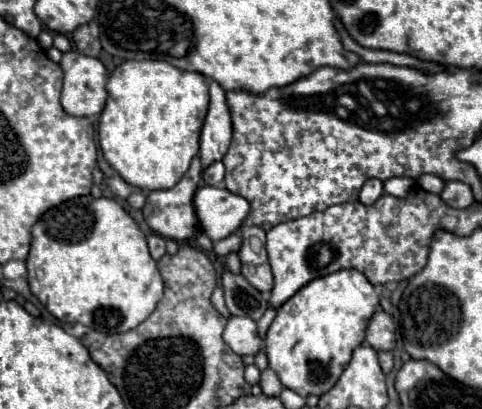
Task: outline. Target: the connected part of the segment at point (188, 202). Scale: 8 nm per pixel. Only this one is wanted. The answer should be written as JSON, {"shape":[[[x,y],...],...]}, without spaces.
{"shape":[[[194,157],[190,163],[190,169],[186,171],[186,175],[170,189],[160,189],[160,191],[150,191],[146,197],[146,205],[142,209],[146,223],[152,227],[154,233],[168,237],[168,239],[176,239],[176,241],[186,241],[190,237],[194,237],[196,233],[196,213],[194,213],[194,205],[192,205],[192,197],[194,191],[200,183],[200,159]]]}

